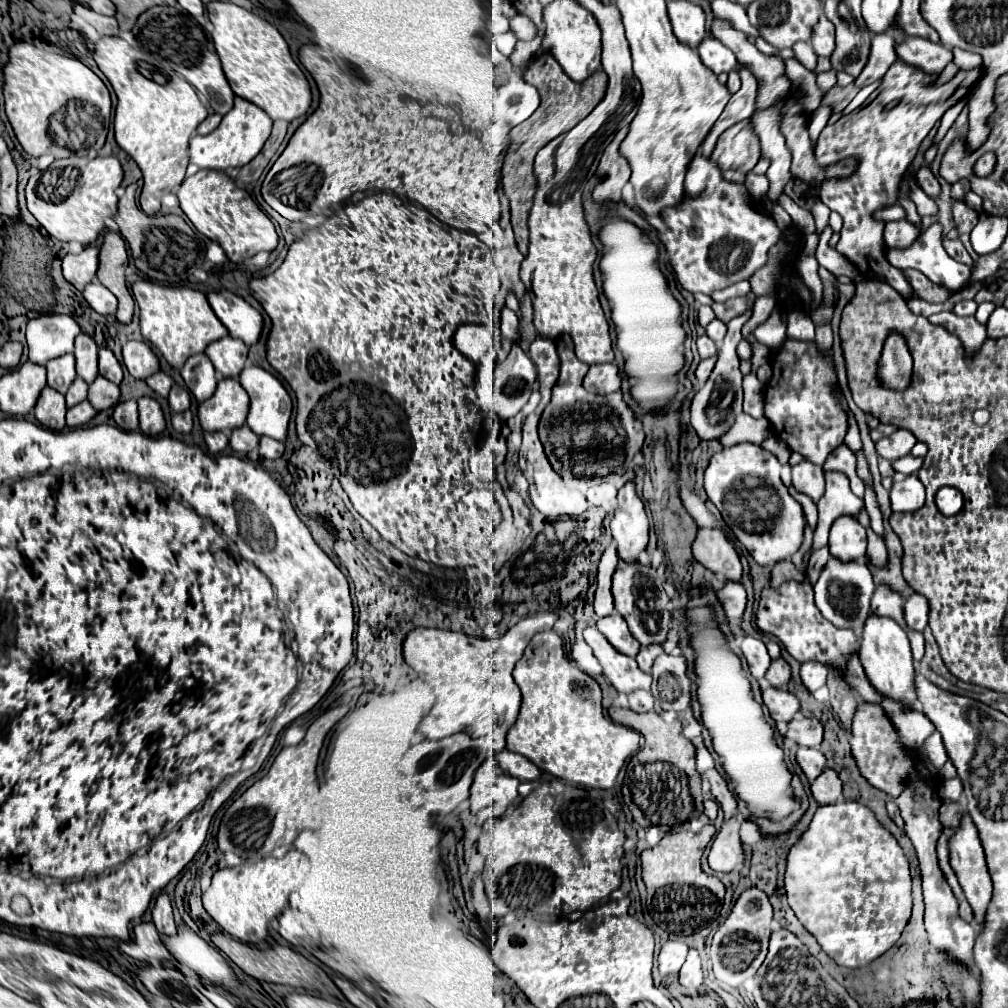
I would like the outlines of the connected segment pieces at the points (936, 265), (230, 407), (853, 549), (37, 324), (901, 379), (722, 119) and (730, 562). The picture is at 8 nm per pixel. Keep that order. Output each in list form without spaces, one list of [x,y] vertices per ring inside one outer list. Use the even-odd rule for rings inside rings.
[[[932,224],[924,233],[924,245],[920,245],[920,269],[933,283],[948,287],[953,293],[966,289],[972,277],[972,267],[952,261],[942,244],[942,225]]]
[[[220,379],[214,395],[200,403],[198,421],[204,431],[232,431],[244,425],[250,399],[236,379]]]
[[[842,517],[832,525],[828,547],[830,555],[840,561],[862,559],[866,553],[866,529],[852,517]]]
[[[40,315],[32,319],[26,329],[30,361],[46,365],[54,357],[72,353],[78,333],[80,327],[70,315]]]
[[[892,333],[886,343],[878,363],[878,375],[882,383],[892,389],[904,389],[908,385],[908,377],[912,373],[912,357],[904,345],[904,337]]]
[[[742,69],[740,71],[740,77],[742,77],[742,87],[740,91],[736,91],[732,97],[730,97],[730,103],[726,105],[726,109],[722,111],[722,115],[718,117],[718,121],[712,125],[712,129],[708,131],[706,139],[702,141],[700,145],[700,153],[704,157],[710,157],[718,137],[734,123],[750,117],[754,113],[754,101],[756,101],[756,91],[758,91],[758,85],[756,85],[756,77],[752,73],[748,73],[748,69]]]
[[[700,529],[698,537],[692,545],[692,553],[696,561],[700,561],[706,569],[724,577],[726,581],[740,581],[742,565],[736,549],[728,543],[722,531],[714,529]]]

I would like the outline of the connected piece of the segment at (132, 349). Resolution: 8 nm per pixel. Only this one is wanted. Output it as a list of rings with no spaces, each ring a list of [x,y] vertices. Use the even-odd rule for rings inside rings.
[[[128,341],[122,347],[122,359],[134,379],[146,379],[152,373],[160,371],[154,351],[144,341]]]

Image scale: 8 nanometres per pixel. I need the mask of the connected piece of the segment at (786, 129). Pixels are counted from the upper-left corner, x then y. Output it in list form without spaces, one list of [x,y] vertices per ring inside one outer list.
[[[788,99],[784,105],[784,121],[782,121],[782,133],[786,137],[786,145],[792,151],[792,175],[800,181],[806,181],[812,185],[812,181],[818,181],[818,185],[826,177],[848,177],[856,161],[846,159],[840,165],[834,165],[830,169],[820,169],[816,165],[816,159],[812,155],[812,143],[808,137],[808,119],[800,115],[800,105],[794,99]]]

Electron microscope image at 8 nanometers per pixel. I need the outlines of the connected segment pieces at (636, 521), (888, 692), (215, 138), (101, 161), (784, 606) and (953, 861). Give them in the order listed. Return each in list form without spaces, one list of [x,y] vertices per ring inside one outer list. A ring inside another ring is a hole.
[[[628,483],[618,491],[618,509],[610,529],[614,531],[612,537],[616,541],[618,557],[626,563],[638,561],[648,545],[648,517],[644,503],[636,495],[634,483]]]
[[[870,617],[868,625],[864,627],[862,635],[862,649],[860,649],[860,661],[866,671],[866,677],[870,679],[872,687],[898,703],[904,705],[904,709],[912,709],[914,703],[906,699],[908,691],[914,691],[914,665],[912,665],[912,653],[910,653],[910,641],[896,625],[896,621],[888,621],[886,617]]]
[[[236,97],[234,109],[224,115],[218,129],[208,135],[194,135],[190,139],[190,161],[196,163],[200,169],[230,169],[230,167],[244,167],[250,163],[266,143],[272,131],[272,119],[256,105]]]
[[[96,157],[92,161],[88,161],[88,165],[84,165],[80,159],[56,159],[48,169],[44,171],[36,171],[28,185],[26,185],[26,201],[28,201],[28,211],[40,221],[40,225],[56,239],[60,241],[78,241],[82,245],[90,245],[98,239],[98,235],[104,231],[104,221],[108,217],[116,215],[118,209],[118,197],[116,197],[116,189],[120,187],[124,177],[124,171],[120,167],[120,161],[116,157]],[[68,185],[76,185],[72,189],[72,193],[66,197],[66,187]]]
[[[786,581],[786,585],[780,585],[780,589],[770,589],[766,587],[762,591],[760,603],[758,603],[758,613],[756,613],[756,625],[764,633],[776,635],[786,651],[800,663],[804,661],[820,661],[824,665],[832,665],[838,669],[846,667],[848,655],[856,651],[858,637],[852,631],[836,629],[830,621],[826,621],[818,607],[814,605],[812,597],[812,587],[808,581],[796,583],[796,581]]]
[[[964,815],[960,819],[958,829],[948,837],[948,849],[950,849],[950,865],[956,871],[958,881],[962,885],[962,889],[964,889],[964,895],[966,895],[968,903],[974,909],[974,919],[976,921],[984,921],[984,913],[986,913],[988,903],[992,899],[992,881],[990,881],[988,867],[986,867],[984,849],[982,849],[982,843],[980,843],[978,829],[976,829],[974,821],[968,815]]]

